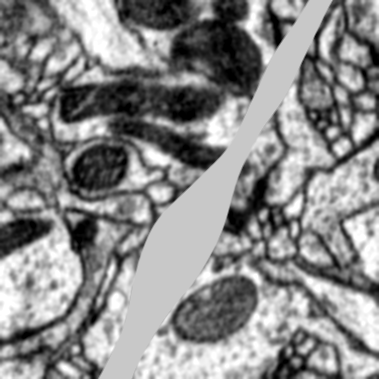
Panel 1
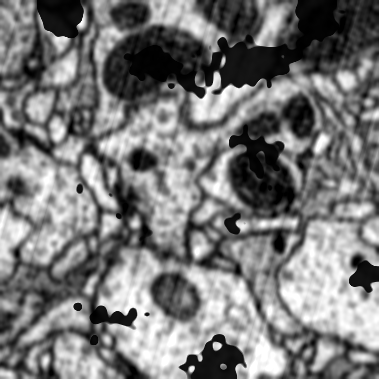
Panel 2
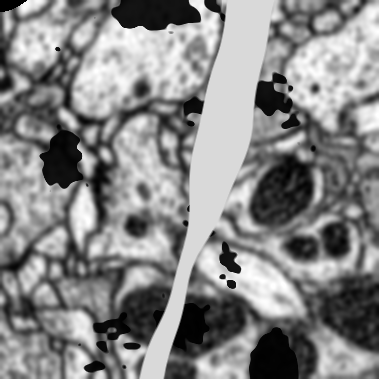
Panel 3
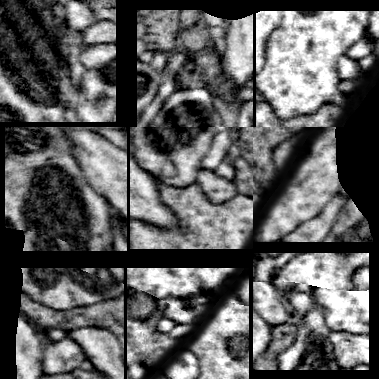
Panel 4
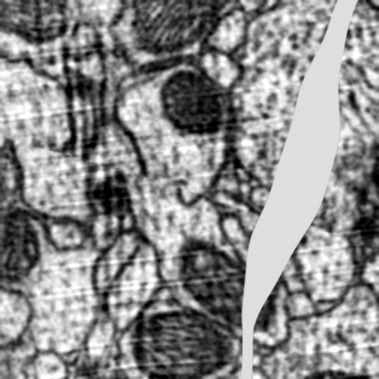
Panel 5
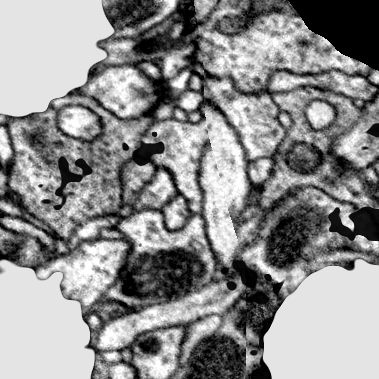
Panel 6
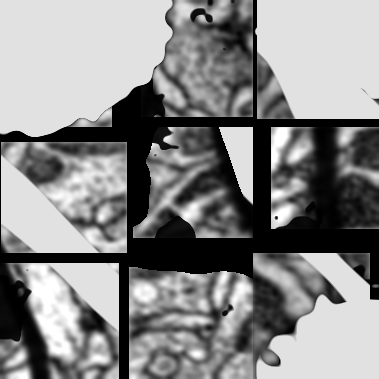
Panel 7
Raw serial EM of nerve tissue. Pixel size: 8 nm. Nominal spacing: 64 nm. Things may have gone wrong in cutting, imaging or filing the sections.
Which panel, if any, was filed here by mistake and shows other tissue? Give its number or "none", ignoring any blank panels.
5

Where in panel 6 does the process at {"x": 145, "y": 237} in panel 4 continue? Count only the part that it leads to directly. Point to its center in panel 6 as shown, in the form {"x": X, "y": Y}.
{"x": 176, "y": 146}

